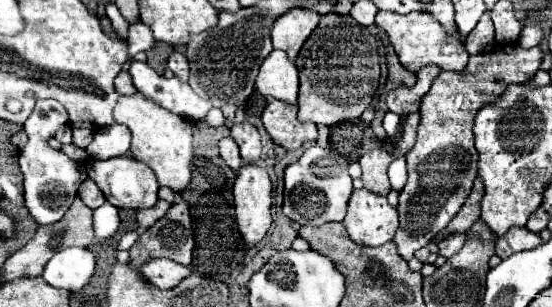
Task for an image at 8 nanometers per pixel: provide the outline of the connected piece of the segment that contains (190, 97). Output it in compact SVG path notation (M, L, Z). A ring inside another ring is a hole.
M131 61L129 73L139 93L155 99L159 105L173 111L175 115L181 115L185 119L203 119L213 107L209 101L201 99L189 87L189 83L181 83L177 77L159 77L147 63Z

